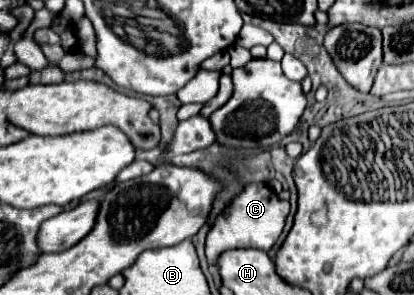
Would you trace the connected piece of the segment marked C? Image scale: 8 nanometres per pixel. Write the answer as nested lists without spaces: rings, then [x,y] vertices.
[[[247,184],[245,190],[231,202],[221,216],[217,216],[211,232],[207,234],[205,256],[209,264],[217,264],[217,258],[225,250],[233,248],[261,248],[269,250],[283,232],[285,218],[289,214],[289,202],[279,200],[267,184]]]

